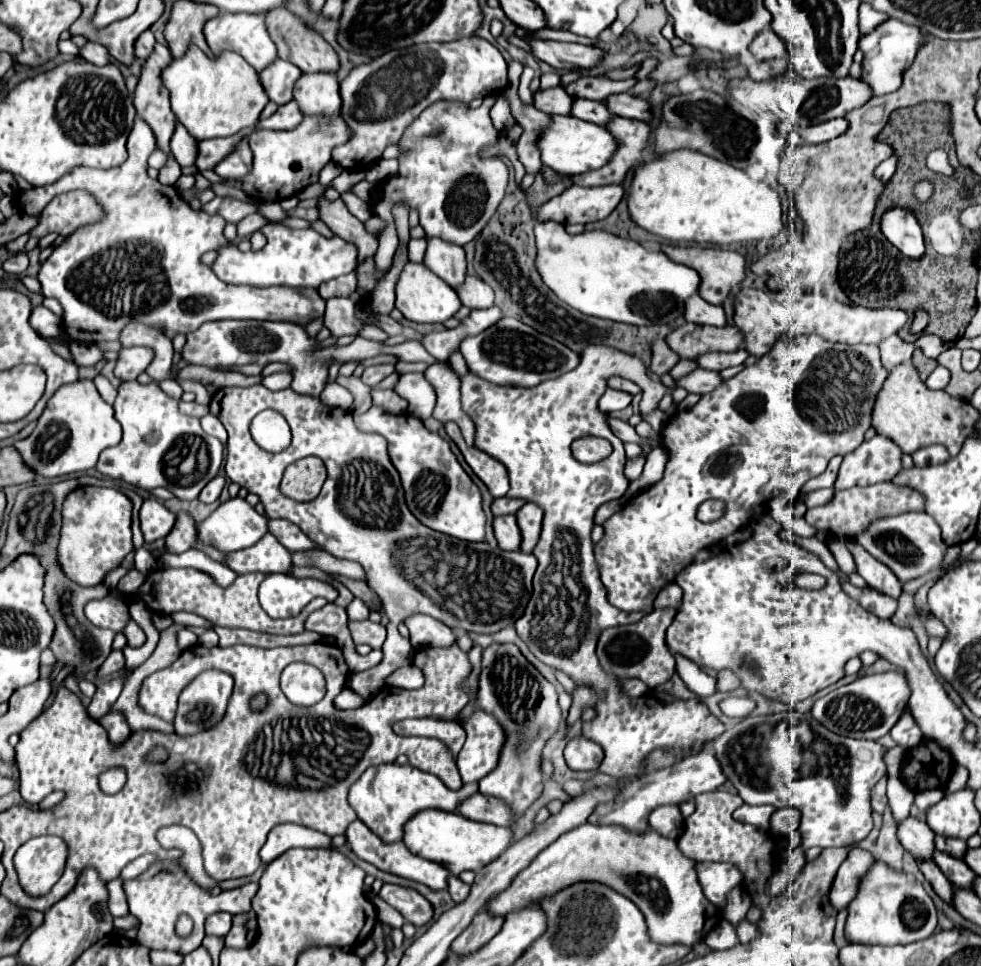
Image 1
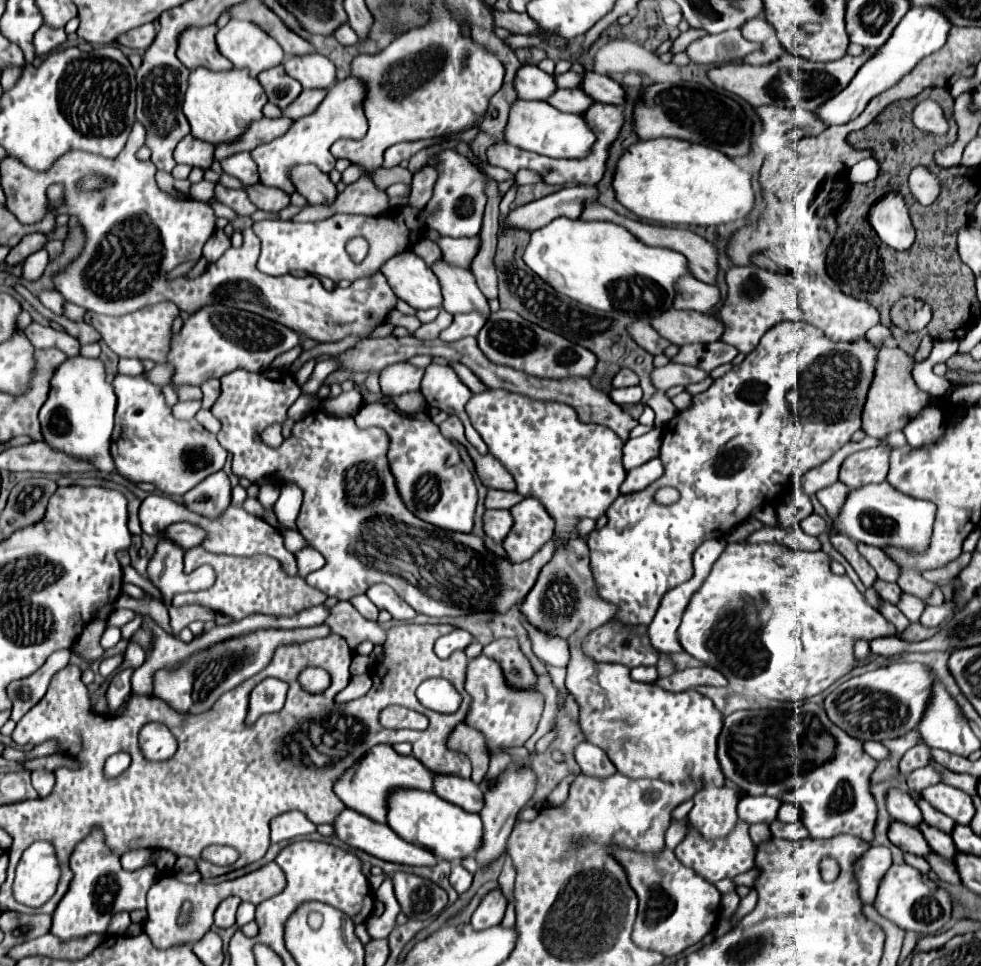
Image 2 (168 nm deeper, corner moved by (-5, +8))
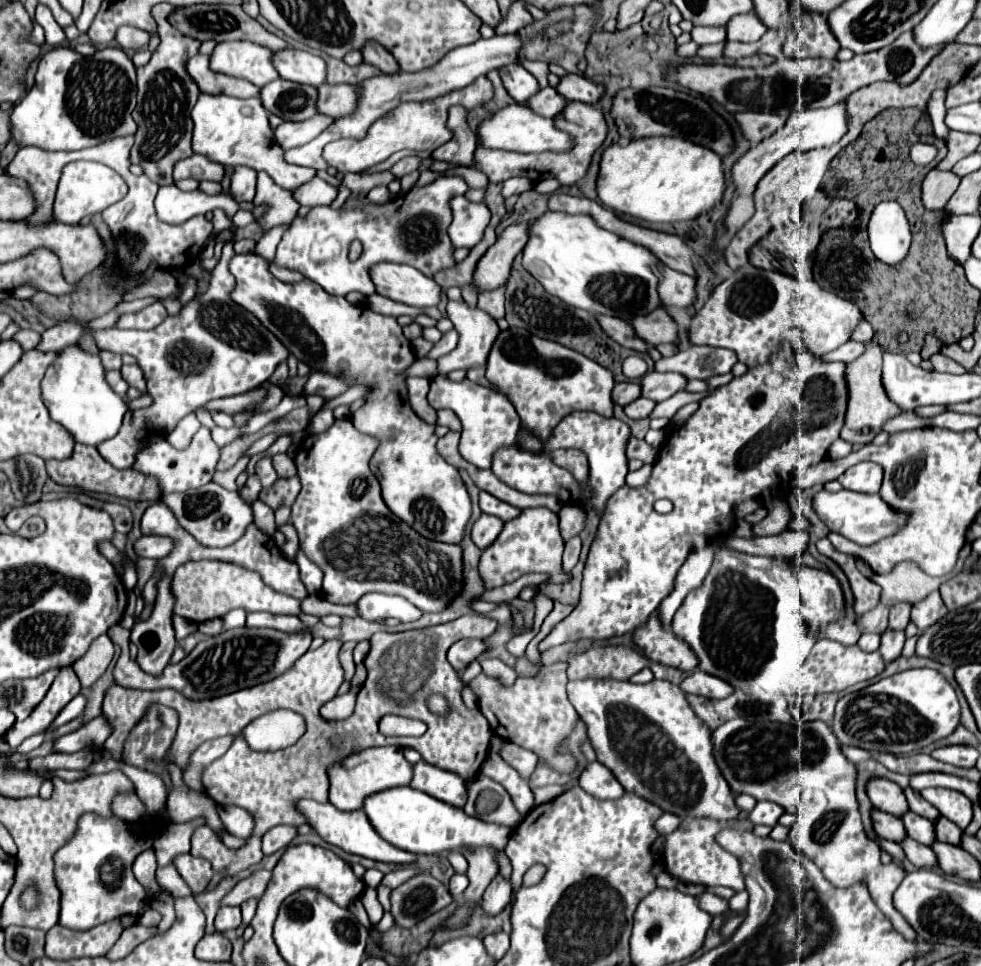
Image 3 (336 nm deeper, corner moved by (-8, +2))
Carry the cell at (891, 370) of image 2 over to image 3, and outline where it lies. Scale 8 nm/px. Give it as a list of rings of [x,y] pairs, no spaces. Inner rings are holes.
[[[867,341],[867,349],[861,357],[847,363],[845,383],[849,383],[849,409],[845,411],[845,427],[841,427],[841,439],[853,445],[867,445],[881,431],[883,423],[899,415],[899,407],[891,403],[881,385],[881,347],[877,341]]]

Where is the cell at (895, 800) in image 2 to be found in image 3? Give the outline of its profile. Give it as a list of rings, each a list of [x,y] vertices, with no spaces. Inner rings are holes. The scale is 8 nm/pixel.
[[[885,777],[869,779],[865,789],[867,789],[867,795],[869,795],[875,809],[881,809],[881,811],[891,813],[895,817],[901,817],[909,809],[903,789]]]

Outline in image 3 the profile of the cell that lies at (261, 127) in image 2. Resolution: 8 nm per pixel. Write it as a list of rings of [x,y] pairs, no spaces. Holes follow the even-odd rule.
[[[315,115],[301,123],[285,121],[275,129],[275,139],[283,149],[293,149],[313,141],[317,135],[321,135],[321,131],[325,131],[325,127],[329,127],[329,123],[333,123],[333,117],[327,115]]]

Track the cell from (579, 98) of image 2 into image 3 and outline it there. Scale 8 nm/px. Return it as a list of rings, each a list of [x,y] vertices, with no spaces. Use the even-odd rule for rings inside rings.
[[[545,87],[545,89],[537,91],[537,95],[533,95],[533,99],[529,99],[529,103],[525,107],[529,107],[531,111],[535,111],[541,117],[553,117],[563,111],[565,103],[567,101],[553,87]]]

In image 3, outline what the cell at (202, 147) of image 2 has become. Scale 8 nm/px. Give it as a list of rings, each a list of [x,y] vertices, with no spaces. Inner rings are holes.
[[[191,155],[189,159],[183,159],[175,165],[175,181],[179,179],[197,179],[197,181],[217,181],[221,183],[225,175],[225,169],[213,161],[209,161],[203,155]]]

